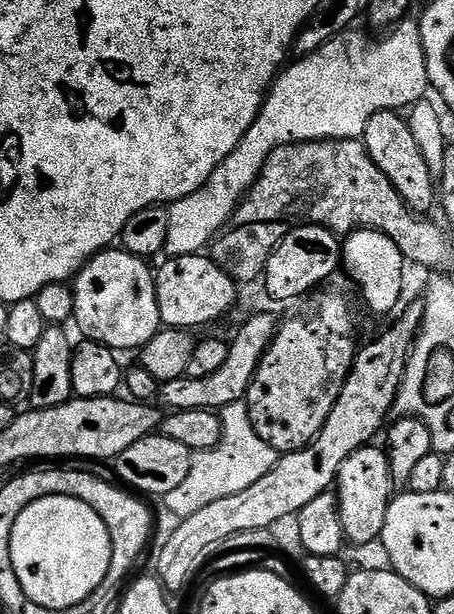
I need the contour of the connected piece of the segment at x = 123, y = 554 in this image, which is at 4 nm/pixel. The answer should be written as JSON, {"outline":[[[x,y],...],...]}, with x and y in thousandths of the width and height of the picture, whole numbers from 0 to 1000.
{"outline":[[[183,762],[178,816],[196,821],[196,827],[205,827],[205,834],[214,834],[222,847],[231,847],[231,860],[244,875],[244,923],[238,932],[244,933],[244,941],[264,941],[278,950],[286,928],[295,925],[297,914],[313,906],[315,894],[333,876],[333,831],[315,819],[322,816],[313,809],[300,808],[286,796],[251,783],[244,785],[233,785],[198,764]]]}

